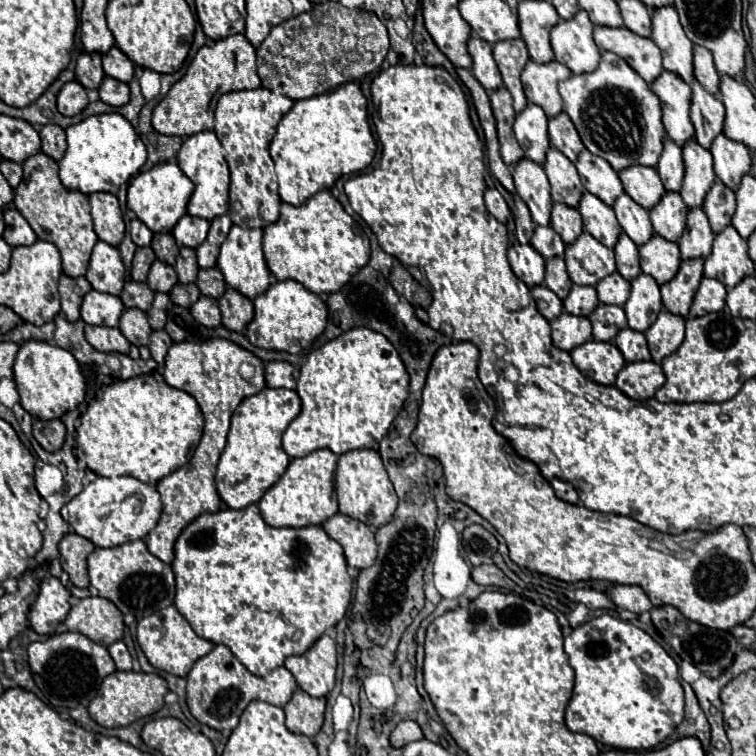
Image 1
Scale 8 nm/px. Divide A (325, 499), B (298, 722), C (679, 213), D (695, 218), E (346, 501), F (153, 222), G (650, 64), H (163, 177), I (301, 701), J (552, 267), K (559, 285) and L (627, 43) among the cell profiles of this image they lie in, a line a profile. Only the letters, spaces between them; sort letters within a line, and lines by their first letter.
A
B I
C
D
E
F H
G L
J K

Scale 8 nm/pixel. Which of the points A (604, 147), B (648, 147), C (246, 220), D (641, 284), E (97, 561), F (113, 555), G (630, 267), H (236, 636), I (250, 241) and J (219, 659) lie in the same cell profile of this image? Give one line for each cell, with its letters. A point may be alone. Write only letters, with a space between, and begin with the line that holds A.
A B
C
D
E F
G
H
I
J

